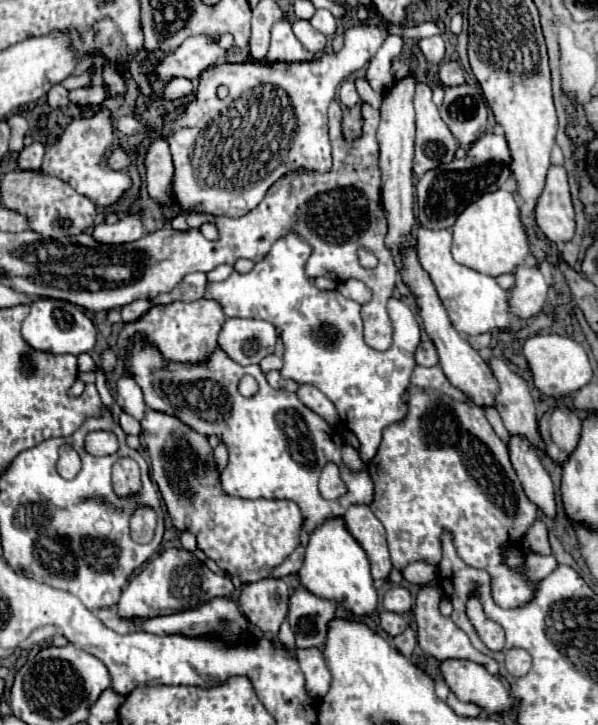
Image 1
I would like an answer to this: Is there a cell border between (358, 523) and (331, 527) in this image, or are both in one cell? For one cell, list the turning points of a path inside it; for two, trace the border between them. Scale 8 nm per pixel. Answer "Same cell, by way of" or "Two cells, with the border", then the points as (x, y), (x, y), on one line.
Two cells, with the border (343, 515), (354, 538), (360, 542), (368, 555), (371, 564), (371, 575), (374, 580)

